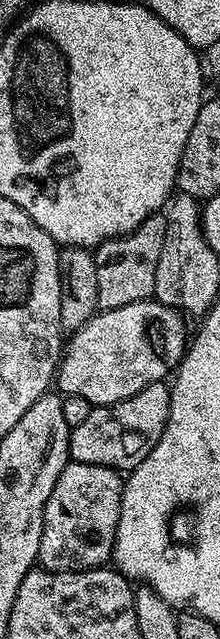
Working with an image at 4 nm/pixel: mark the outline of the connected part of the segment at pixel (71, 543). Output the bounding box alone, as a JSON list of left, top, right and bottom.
[38,461,124,571]

